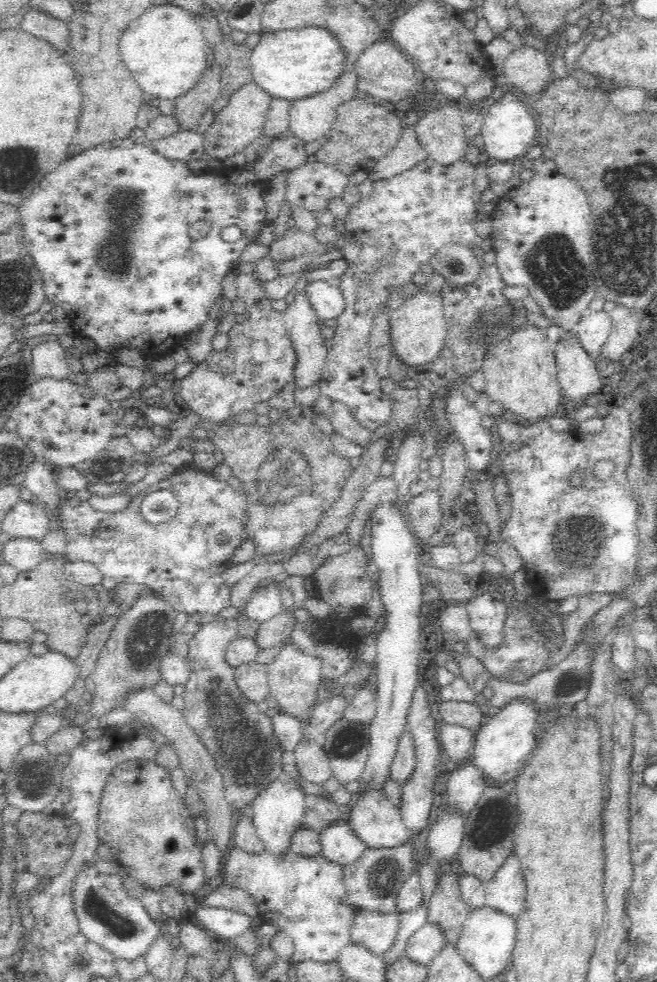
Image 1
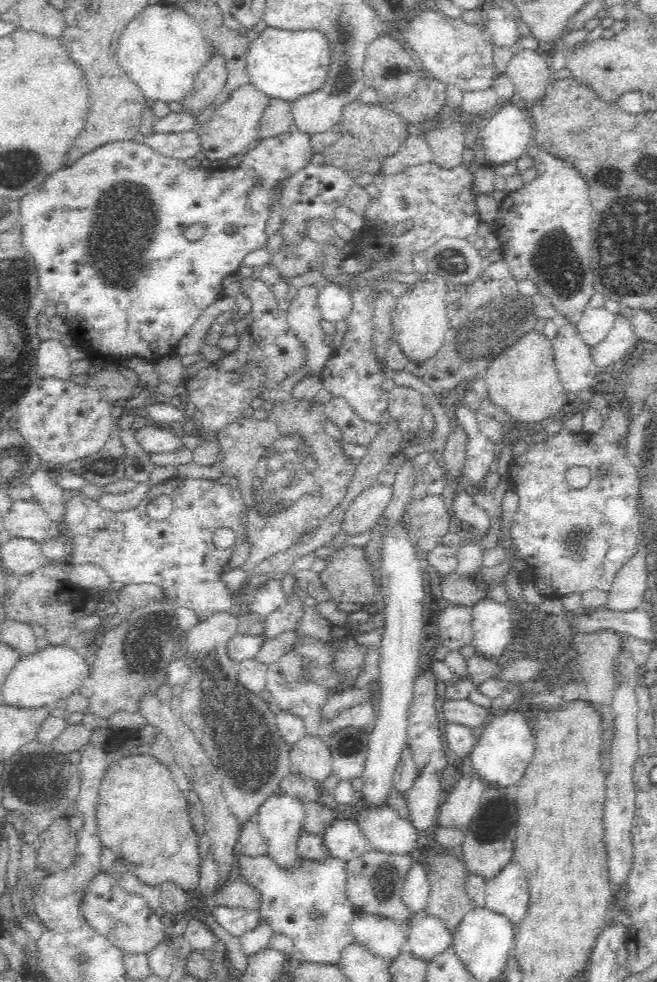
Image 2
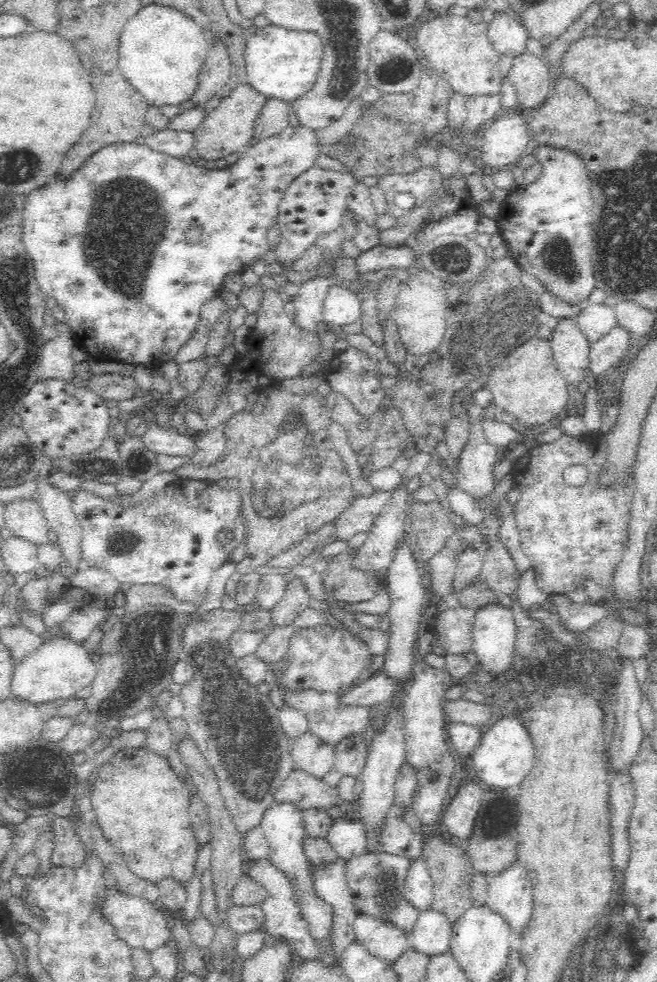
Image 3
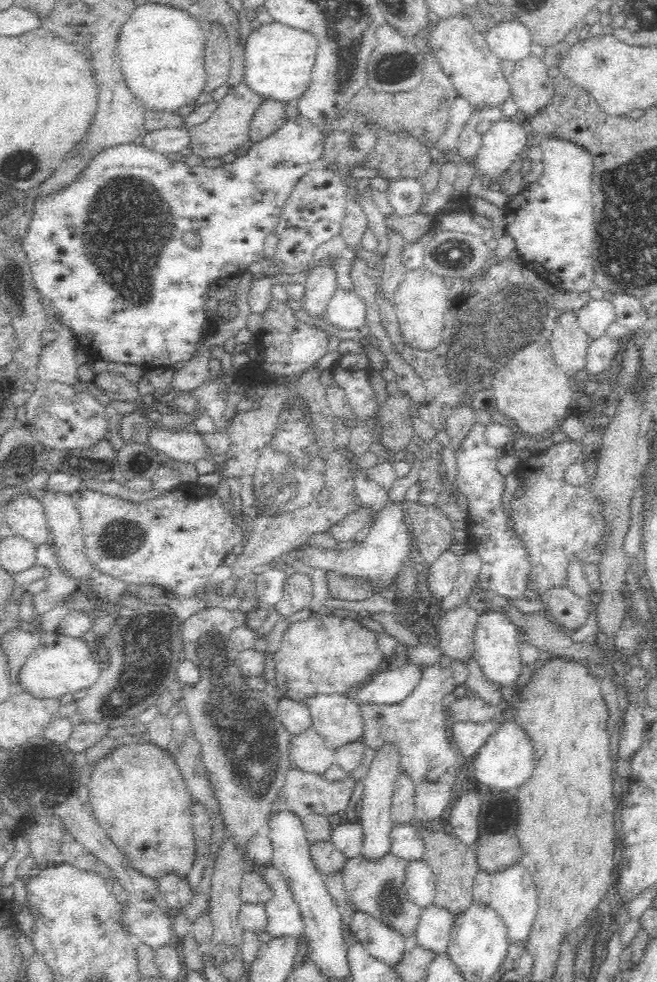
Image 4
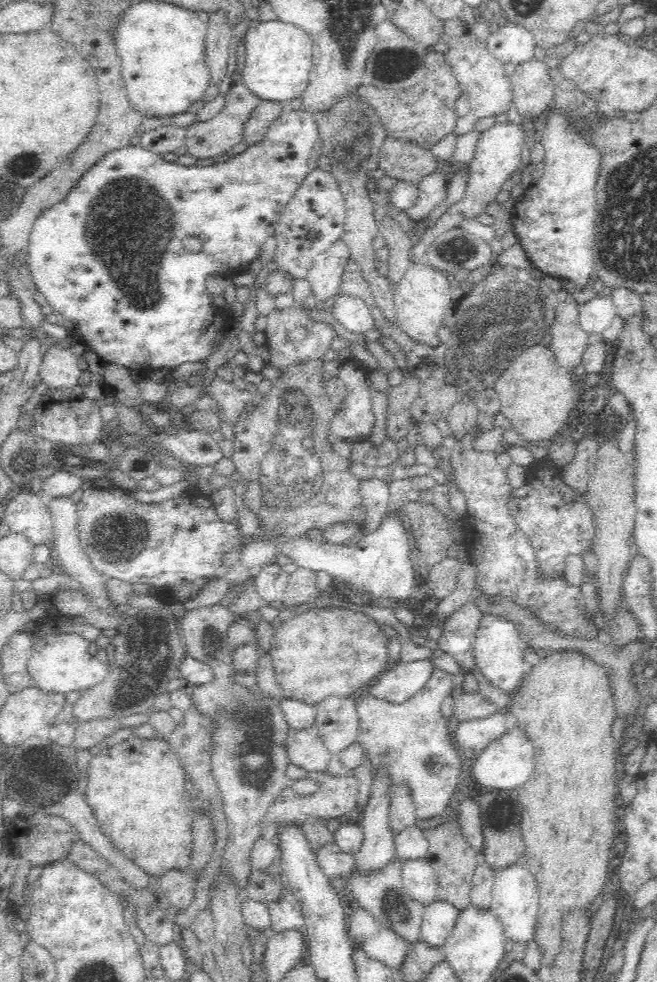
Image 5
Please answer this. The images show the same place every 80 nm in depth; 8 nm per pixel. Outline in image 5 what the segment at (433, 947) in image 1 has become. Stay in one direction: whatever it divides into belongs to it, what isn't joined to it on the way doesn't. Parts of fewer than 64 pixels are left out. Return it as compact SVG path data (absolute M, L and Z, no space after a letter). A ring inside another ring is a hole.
M434 900L425 905L421 922L421 940L442 947L456 924L461 909L446 900Z

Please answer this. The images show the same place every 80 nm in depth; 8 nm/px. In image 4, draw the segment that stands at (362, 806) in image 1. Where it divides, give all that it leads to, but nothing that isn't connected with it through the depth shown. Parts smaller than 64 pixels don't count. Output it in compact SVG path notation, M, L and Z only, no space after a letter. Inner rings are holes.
M401 824L393 827L390 838L391 852L397 857L410 862L420 860L424 856L425 842L414 824Z

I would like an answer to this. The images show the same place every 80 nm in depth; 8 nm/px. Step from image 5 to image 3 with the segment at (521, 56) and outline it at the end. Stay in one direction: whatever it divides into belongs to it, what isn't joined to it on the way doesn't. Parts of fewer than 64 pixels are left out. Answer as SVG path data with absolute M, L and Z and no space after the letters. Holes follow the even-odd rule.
M496 13L496 18L488 26L487 40L498 56L516 58L526 50L530 38L520 20L509 13Z

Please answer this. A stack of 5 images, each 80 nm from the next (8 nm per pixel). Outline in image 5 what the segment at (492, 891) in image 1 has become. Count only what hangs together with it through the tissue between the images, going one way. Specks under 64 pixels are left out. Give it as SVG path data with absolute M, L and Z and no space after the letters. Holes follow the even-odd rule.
M510 864L506 868L496 870L496 878L493 878L493 899L491 908L498 916L500 924L504 926L504 934L516 942L530 942L534 940L534 924L538 916L538 888L536 888L536 878L530 870Z

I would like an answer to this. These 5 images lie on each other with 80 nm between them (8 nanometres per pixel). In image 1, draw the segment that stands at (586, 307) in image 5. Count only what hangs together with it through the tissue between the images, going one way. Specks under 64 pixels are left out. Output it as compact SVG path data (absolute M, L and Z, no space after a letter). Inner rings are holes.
M604 310L588 311L572 329L579 336L582 346L594 355L598 348L605 343L610 334L612 323L609 312Z

